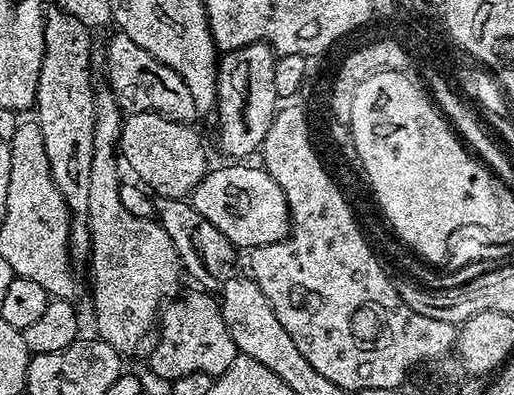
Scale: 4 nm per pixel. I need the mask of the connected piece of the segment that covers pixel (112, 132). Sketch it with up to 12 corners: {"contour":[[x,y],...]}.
{"contour":[[95,94],[89,167],[98,340],[128,355],[180,292],[173,239],[121,204],[125,117]]}

